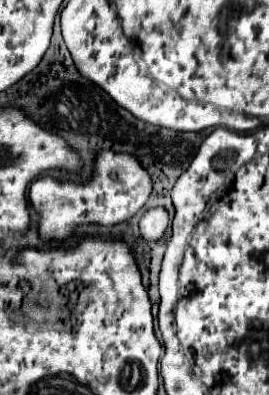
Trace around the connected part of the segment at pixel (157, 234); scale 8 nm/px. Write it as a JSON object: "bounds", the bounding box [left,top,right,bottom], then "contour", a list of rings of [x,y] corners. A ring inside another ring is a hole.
{"bounds":[139,207,169,241],"contour":[[[157,207],[157,209],[151,209],[143,215],[139,227],[141,227],[141,237],[145,241],[159,241],[163,239],[165,235],[165,229],[167,229],[167,223],[169,223],[169,215],[163,207]]]}

